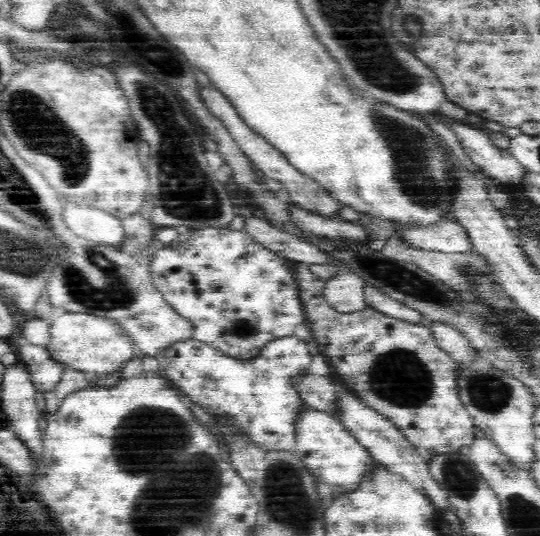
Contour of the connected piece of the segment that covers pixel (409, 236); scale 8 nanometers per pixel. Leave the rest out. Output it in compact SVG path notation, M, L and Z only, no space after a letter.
M442 216L436 224L428 228L399 229L401 239L424 251L442 253L462 253L472 249L468 232L450 216Z

